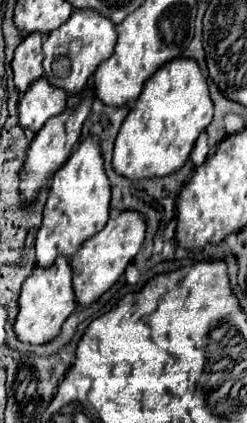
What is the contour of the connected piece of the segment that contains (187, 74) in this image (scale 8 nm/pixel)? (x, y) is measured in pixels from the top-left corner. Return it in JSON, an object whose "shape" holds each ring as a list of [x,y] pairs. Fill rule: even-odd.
{"shape":[[[183,56],[169,60],[169,64],[159,66],[157,72],[147,80],[143,92],[139,94],[127,118],[123,120],[115,140],[113,168],[127,178],[151,178],[151,176],[167,176],[177,172],[189,158],[189,152],[197,136],[207,128],[211,118],[213,118],[213,102],[209,98],[209,84],[201,74],[199,64],[193,58],[183,58]]]}

